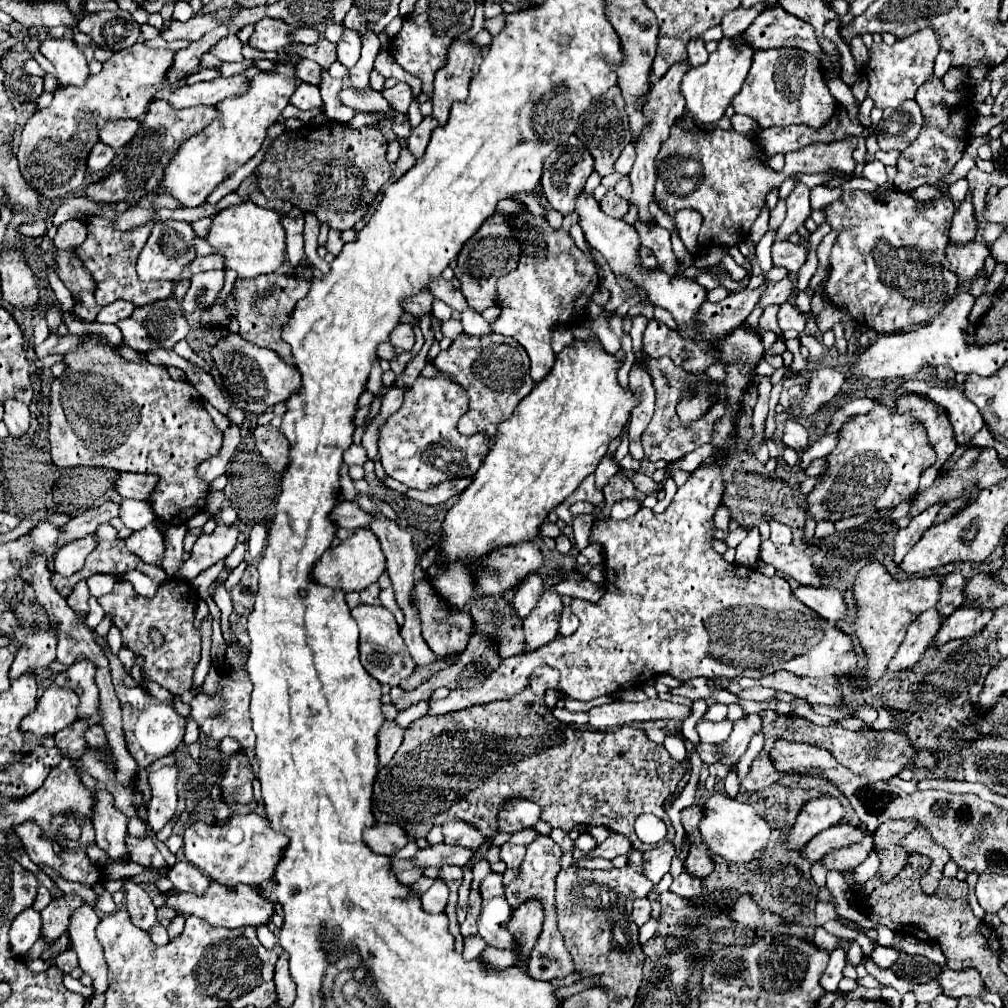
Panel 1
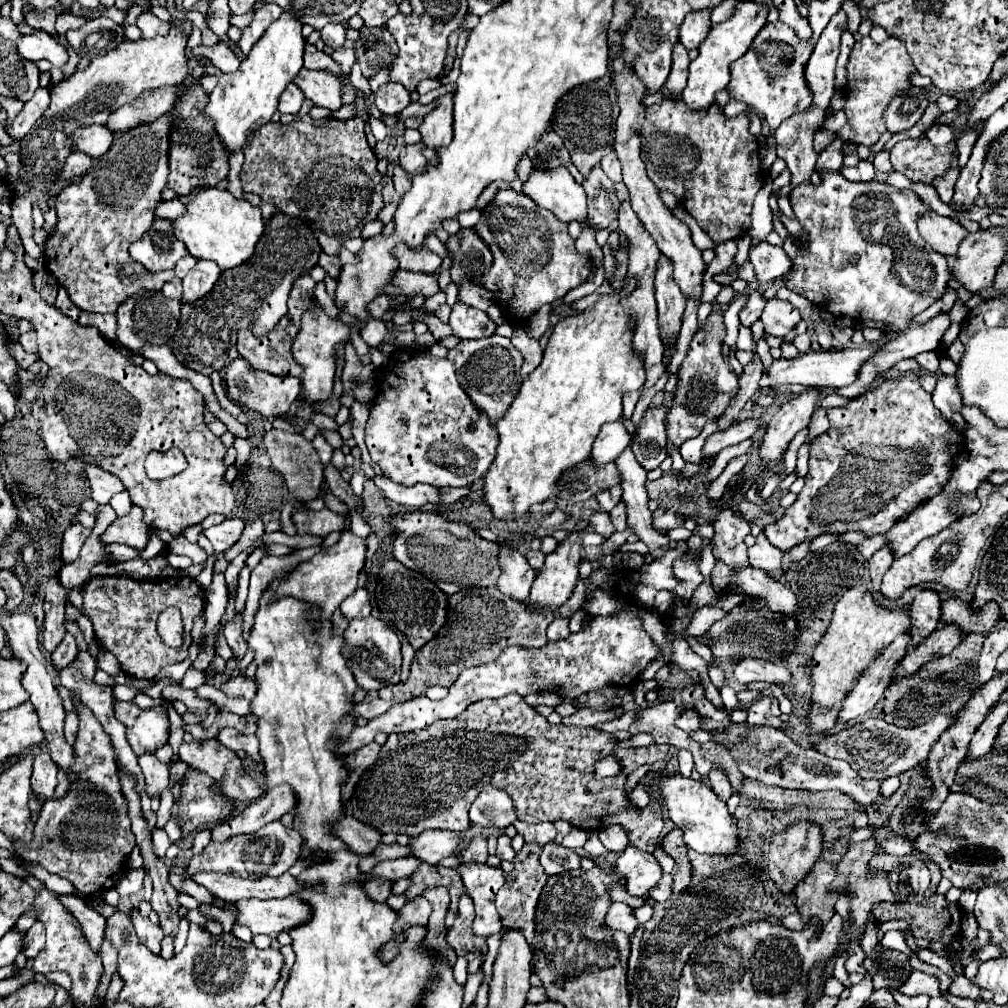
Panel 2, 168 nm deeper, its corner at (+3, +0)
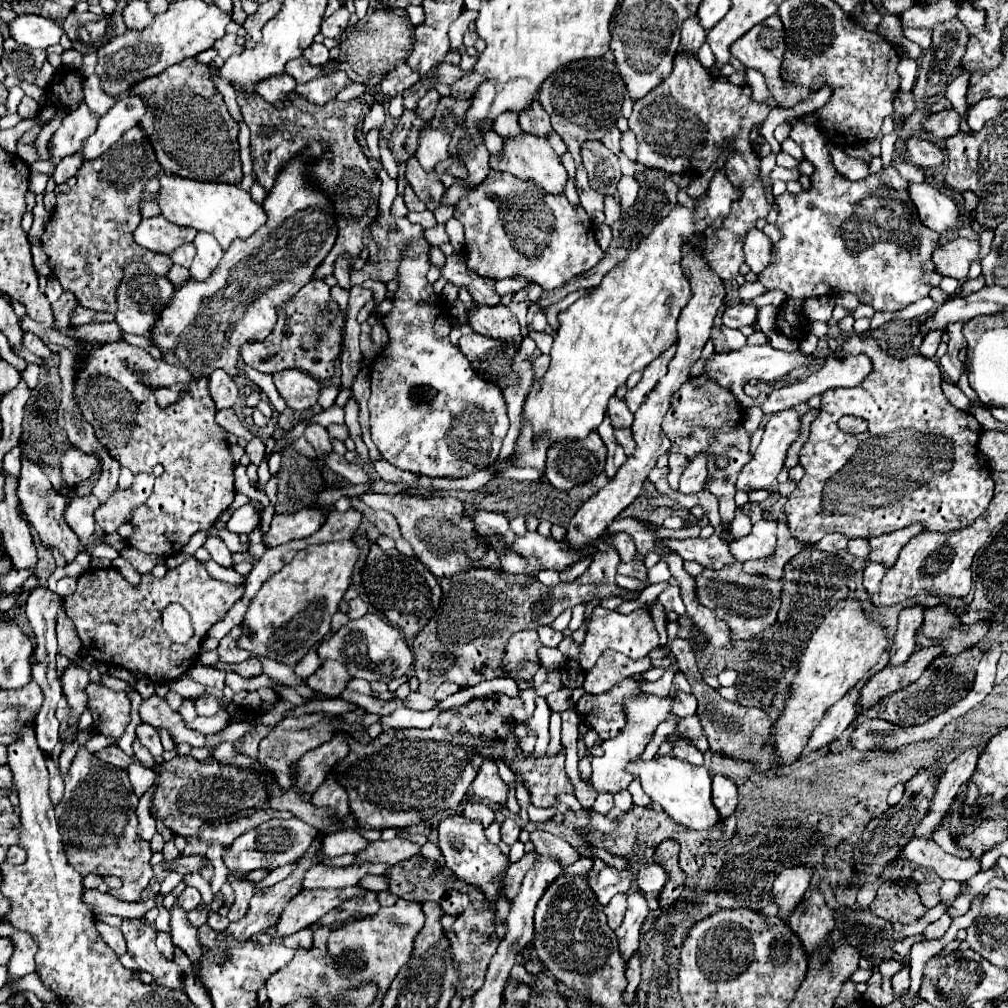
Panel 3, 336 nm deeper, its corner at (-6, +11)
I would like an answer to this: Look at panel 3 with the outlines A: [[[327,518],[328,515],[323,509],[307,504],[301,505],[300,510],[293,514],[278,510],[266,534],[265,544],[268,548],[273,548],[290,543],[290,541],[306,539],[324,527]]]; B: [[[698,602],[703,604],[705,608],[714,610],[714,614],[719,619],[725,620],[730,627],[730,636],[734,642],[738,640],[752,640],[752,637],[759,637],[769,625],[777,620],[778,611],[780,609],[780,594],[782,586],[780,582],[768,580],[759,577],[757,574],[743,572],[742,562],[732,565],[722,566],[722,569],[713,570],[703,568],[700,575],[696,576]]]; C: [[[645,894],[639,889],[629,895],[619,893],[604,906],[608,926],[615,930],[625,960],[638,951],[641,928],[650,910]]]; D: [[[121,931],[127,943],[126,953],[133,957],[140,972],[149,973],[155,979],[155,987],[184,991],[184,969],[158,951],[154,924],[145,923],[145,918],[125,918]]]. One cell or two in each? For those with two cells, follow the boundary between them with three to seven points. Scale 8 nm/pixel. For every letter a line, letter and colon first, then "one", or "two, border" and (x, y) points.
A: one
B: one
C: two, border (627, 895), (623, 918), (616, 930)
D: one

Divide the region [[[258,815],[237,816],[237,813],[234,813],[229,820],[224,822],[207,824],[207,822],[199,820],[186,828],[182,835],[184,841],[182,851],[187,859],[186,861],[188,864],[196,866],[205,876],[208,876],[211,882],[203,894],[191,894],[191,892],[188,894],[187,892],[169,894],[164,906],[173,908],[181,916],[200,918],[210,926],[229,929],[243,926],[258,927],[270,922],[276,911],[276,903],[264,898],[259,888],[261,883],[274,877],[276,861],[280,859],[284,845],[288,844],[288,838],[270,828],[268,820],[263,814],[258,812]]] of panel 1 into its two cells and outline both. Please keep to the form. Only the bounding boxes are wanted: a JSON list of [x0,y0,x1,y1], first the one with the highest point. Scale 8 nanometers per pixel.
[[182,812,288,888],[164,881,276,929]]

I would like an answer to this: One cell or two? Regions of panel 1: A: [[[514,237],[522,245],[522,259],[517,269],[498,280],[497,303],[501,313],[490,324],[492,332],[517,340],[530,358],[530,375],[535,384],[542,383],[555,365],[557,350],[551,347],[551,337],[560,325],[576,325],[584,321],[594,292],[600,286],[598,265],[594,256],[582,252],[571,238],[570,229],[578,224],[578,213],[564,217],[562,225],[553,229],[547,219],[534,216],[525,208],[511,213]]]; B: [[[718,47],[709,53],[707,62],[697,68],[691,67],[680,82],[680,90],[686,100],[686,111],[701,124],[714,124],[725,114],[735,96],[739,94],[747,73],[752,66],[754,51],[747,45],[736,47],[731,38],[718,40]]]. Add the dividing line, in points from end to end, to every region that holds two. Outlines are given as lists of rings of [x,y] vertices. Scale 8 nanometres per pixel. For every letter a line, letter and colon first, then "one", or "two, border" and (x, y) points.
A: one
B: one

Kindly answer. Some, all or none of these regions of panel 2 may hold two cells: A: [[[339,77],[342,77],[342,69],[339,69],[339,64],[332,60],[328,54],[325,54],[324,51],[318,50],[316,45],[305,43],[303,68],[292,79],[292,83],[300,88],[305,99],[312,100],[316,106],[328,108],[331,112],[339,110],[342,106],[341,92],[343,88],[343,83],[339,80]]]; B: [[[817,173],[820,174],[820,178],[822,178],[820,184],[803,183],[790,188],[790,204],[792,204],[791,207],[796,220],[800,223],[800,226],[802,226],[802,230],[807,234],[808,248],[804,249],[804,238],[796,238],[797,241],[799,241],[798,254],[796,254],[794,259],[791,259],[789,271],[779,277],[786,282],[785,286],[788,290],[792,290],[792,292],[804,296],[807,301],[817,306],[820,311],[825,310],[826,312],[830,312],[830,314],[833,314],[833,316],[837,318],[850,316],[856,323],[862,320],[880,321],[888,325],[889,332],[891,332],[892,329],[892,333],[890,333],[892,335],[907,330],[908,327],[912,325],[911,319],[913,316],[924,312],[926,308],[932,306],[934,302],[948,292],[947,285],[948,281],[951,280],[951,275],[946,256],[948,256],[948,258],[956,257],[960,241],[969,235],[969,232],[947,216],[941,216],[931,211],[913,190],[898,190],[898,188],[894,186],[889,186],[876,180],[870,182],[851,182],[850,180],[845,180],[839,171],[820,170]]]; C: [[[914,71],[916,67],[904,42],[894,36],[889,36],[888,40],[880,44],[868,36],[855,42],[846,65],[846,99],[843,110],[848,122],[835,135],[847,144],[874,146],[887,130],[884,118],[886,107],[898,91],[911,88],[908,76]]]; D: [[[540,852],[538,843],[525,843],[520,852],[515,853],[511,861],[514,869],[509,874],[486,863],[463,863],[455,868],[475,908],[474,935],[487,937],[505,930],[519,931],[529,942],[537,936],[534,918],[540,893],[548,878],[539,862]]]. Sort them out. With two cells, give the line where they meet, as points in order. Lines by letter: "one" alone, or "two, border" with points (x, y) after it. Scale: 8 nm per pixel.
A: two, border (303, 67), (310, 69), (327, 68), (338, 77)
B: two, border (927, 208), (919, 215), (916, 221), (917, 231), (934, 250), (945, 257)
C: one
D: two, border (505, 874), (503, 883), (497, 890), (493, 901), (501, 925), (505, 929)

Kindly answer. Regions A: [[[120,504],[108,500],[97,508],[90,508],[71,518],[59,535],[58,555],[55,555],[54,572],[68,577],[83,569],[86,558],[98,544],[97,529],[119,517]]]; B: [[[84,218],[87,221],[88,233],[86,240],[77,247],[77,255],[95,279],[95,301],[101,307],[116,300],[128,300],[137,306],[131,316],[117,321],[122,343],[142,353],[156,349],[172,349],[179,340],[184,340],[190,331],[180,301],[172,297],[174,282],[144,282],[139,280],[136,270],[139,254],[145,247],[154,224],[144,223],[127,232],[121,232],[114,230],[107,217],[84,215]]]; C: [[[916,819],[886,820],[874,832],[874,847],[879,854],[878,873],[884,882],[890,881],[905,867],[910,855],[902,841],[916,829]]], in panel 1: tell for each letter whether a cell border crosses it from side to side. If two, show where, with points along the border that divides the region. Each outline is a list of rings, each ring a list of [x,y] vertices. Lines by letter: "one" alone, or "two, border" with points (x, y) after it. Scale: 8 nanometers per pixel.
A: two, border (95, 535), (88, 533), (77, 539), (65, 542), (60, 547)
B: two, border (171, 297), (157, 299), (137, 307)
C: one

